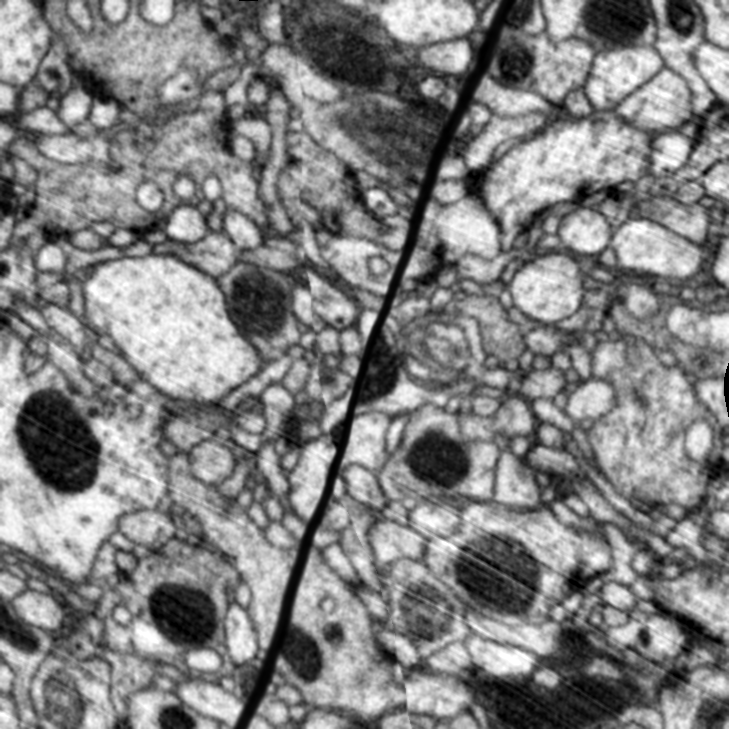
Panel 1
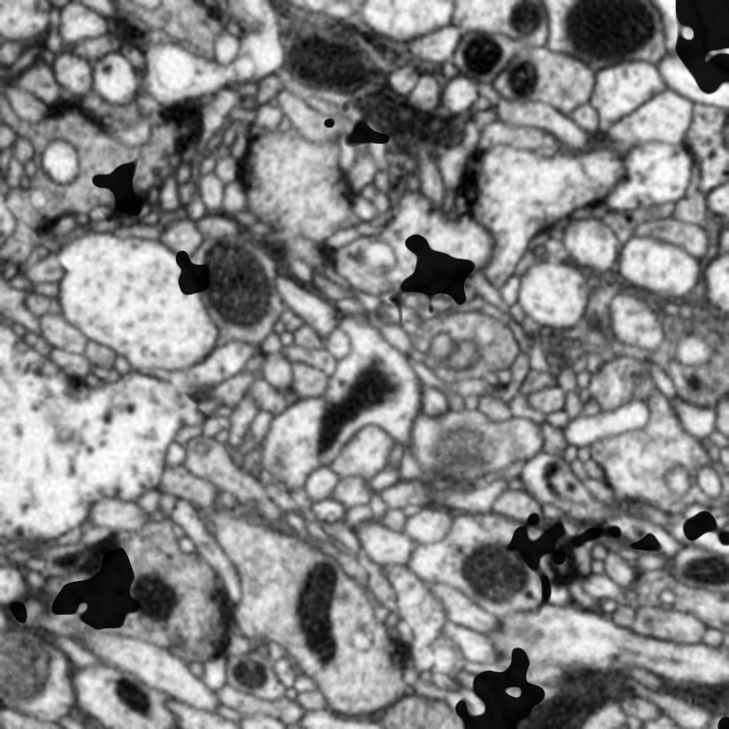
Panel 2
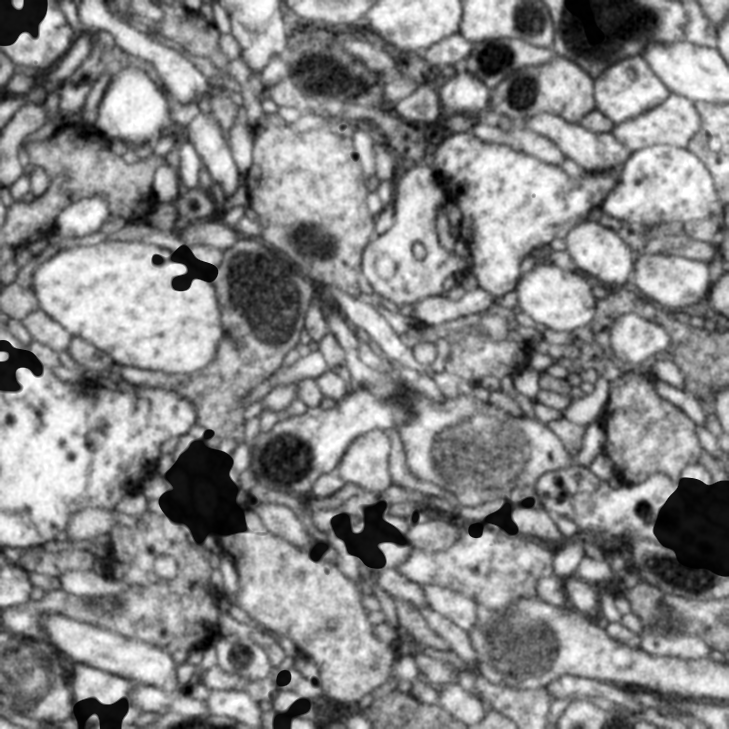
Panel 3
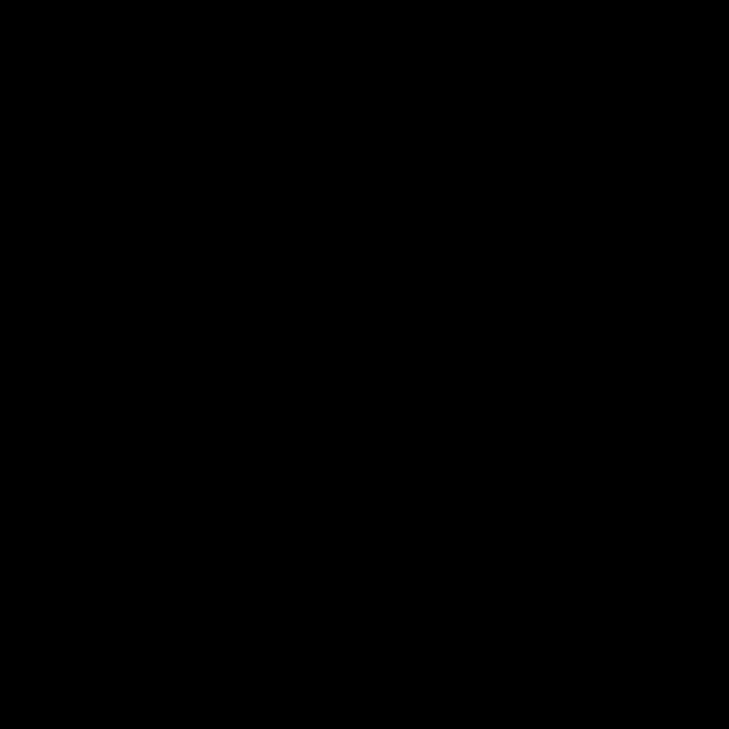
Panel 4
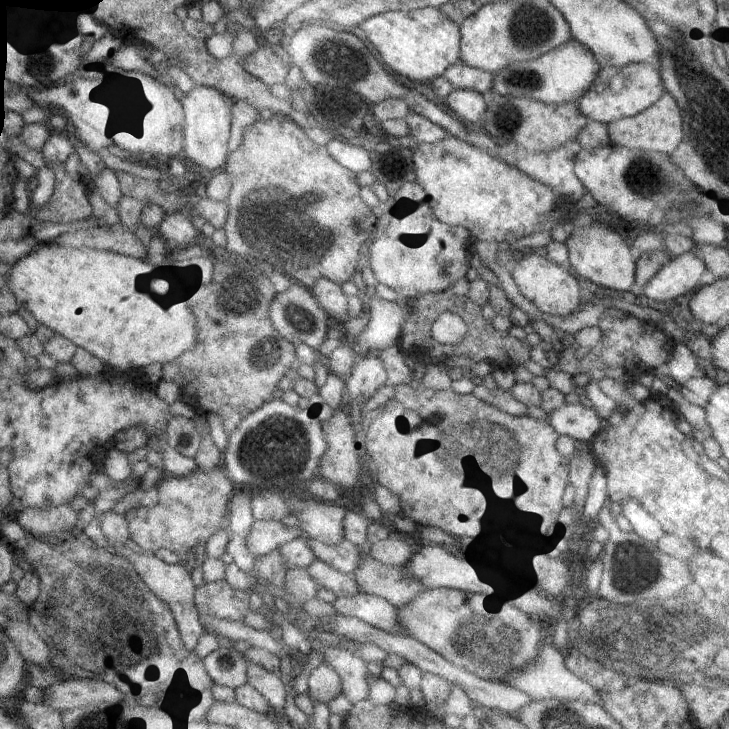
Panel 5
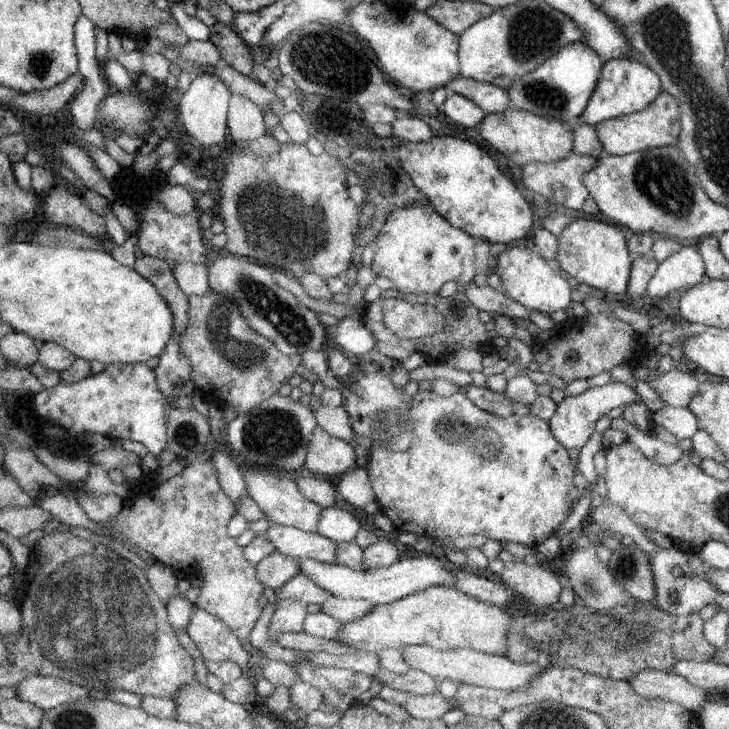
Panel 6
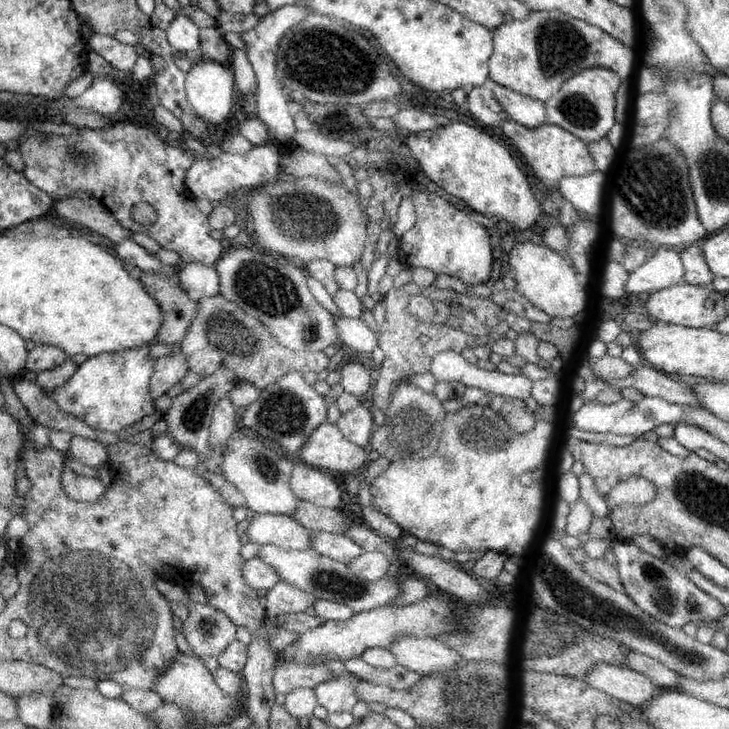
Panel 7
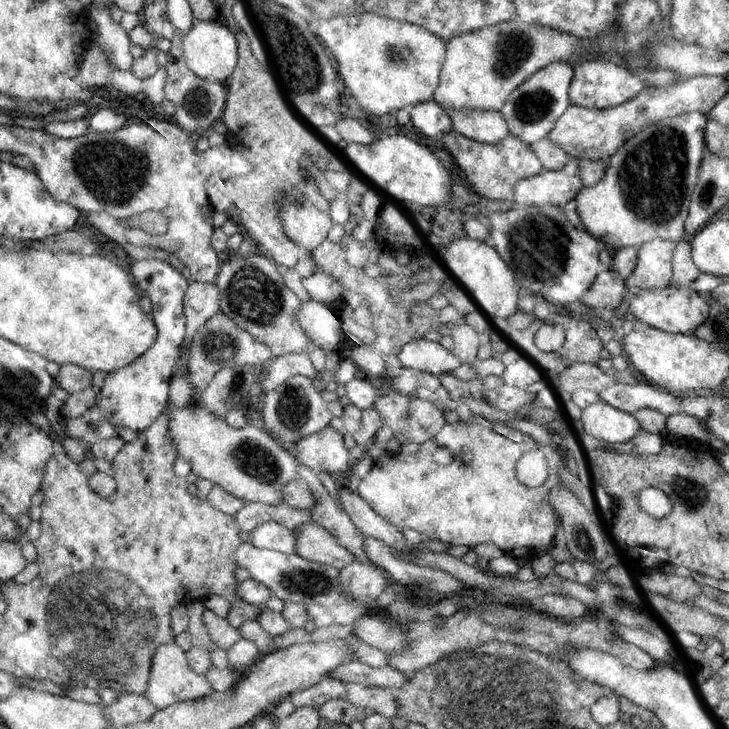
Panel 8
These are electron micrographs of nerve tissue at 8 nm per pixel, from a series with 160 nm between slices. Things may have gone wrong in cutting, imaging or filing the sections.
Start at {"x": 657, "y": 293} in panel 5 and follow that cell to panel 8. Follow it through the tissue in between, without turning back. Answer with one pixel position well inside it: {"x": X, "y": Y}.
{"x": 652, "y": 271}

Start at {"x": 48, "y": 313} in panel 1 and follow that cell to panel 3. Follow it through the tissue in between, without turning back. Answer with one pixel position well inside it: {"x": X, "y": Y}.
{"x": 42, "y": 329}

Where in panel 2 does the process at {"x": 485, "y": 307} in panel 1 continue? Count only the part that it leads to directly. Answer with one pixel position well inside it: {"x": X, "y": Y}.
{"x": 498, "y": 349}

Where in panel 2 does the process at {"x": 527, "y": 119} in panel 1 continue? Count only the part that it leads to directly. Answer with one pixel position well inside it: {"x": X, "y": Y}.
{"x": 497, "y": 133}

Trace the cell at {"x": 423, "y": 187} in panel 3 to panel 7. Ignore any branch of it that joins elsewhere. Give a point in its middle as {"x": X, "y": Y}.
{"x": 446, "y": 240}

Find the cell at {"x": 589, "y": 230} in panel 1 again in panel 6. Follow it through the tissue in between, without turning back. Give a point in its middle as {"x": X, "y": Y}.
{"x": 595, "y": 253}

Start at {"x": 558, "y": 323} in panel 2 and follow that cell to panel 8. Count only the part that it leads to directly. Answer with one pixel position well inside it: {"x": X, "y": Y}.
{"x": 478, "y": 272}

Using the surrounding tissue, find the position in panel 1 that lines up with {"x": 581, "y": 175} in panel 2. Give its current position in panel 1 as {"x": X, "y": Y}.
{"x": 576, "y": 165}

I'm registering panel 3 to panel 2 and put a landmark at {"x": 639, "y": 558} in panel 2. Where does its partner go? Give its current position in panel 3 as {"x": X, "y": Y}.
{"x": 646, "y": 561}

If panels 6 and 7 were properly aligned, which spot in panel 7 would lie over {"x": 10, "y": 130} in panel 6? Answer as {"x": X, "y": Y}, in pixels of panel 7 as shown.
{"x": 12, "y": 128}

